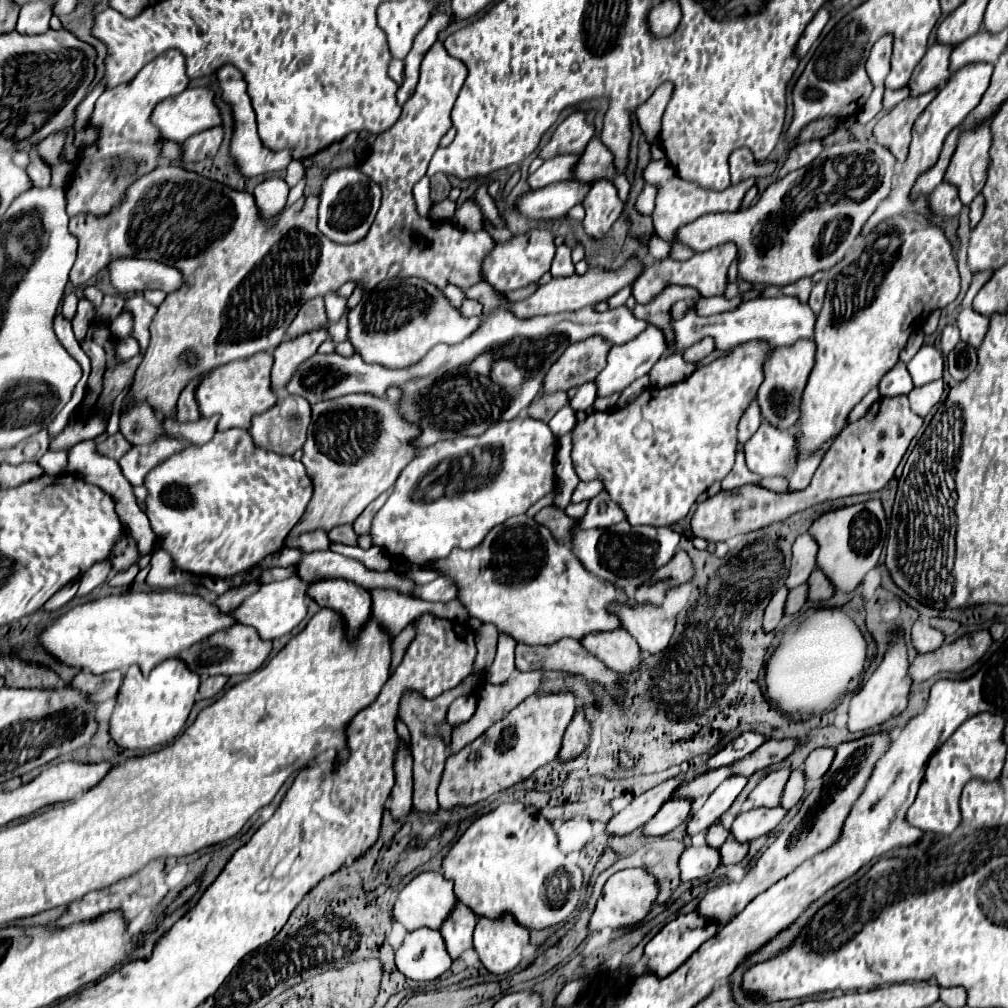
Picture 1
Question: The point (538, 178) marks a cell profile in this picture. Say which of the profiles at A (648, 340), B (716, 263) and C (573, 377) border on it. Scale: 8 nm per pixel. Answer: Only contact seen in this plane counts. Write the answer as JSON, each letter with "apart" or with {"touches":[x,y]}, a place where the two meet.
{"A":"apart","B":"apart","C":"apart"}

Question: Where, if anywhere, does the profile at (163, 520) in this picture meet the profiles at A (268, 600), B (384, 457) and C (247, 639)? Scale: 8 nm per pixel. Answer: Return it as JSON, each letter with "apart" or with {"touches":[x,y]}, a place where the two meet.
{"A":"apart","B":{"touches":[310,498]},"C":"apart"}

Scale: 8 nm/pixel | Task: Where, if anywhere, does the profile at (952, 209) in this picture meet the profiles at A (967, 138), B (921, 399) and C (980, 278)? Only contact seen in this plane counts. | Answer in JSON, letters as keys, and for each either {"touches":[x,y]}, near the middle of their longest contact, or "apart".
{"A":{"touches":[957,190]},"B":"apart","C":"apart"}

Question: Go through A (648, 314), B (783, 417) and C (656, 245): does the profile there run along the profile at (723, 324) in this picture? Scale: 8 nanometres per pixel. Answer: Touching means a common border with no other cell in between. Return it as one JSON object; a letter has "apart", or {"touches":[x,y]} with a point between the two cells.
{"A":{"touches":[674,335]},"B":{"touches":[792,343]},"C":"apart"}

